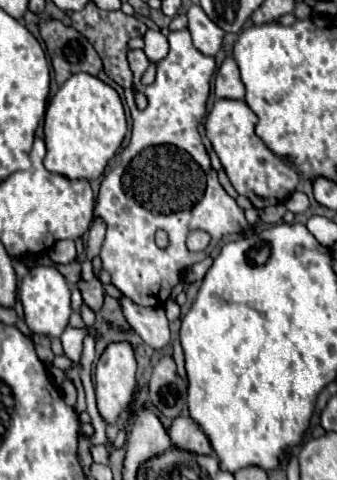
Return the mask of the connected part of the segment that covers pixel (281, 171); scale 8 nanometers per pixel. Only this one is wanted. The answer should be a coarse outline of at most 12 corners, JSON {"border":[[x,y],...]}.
{"border":[[216,99],[206,137],[262,211],[300,181],[256,135],[246,101]]}

